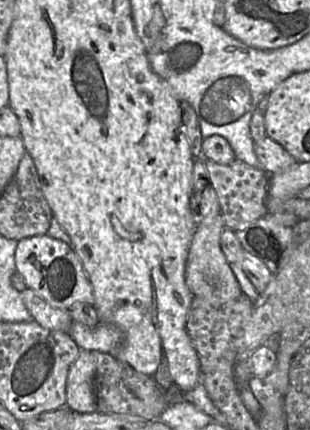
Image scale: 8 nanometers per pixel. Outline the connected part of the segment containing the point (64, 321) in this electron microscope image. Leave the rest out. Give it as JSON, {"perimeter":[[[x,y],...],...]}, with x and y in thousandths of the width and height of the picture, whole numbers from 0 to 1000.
{"perimeter":[[[90,667],[65,684],[87,721],[123,753],[158,767],[223,774],[239,749],[223,721],[168,714]]]}

